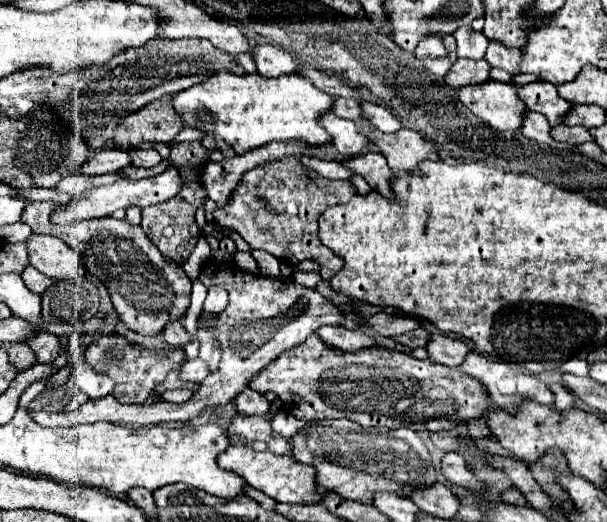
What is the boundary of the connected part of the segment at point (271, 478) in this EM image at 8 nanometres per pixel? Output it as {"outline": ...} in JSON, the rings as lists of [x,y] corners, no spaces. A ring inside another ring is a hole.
{"outline":[[[234,444],[230,446],[220,458],[220,468],[232,470],[240,474],[252,488],[262,490],[264,494],[272,496],[278,502],[286,504],[318,504],[324,498],[324,492],[320,492],[318,482],[314,482],[314,468],[296,462],[292,456],[274,456],[270,452],[254,452],[248,446]]]}

